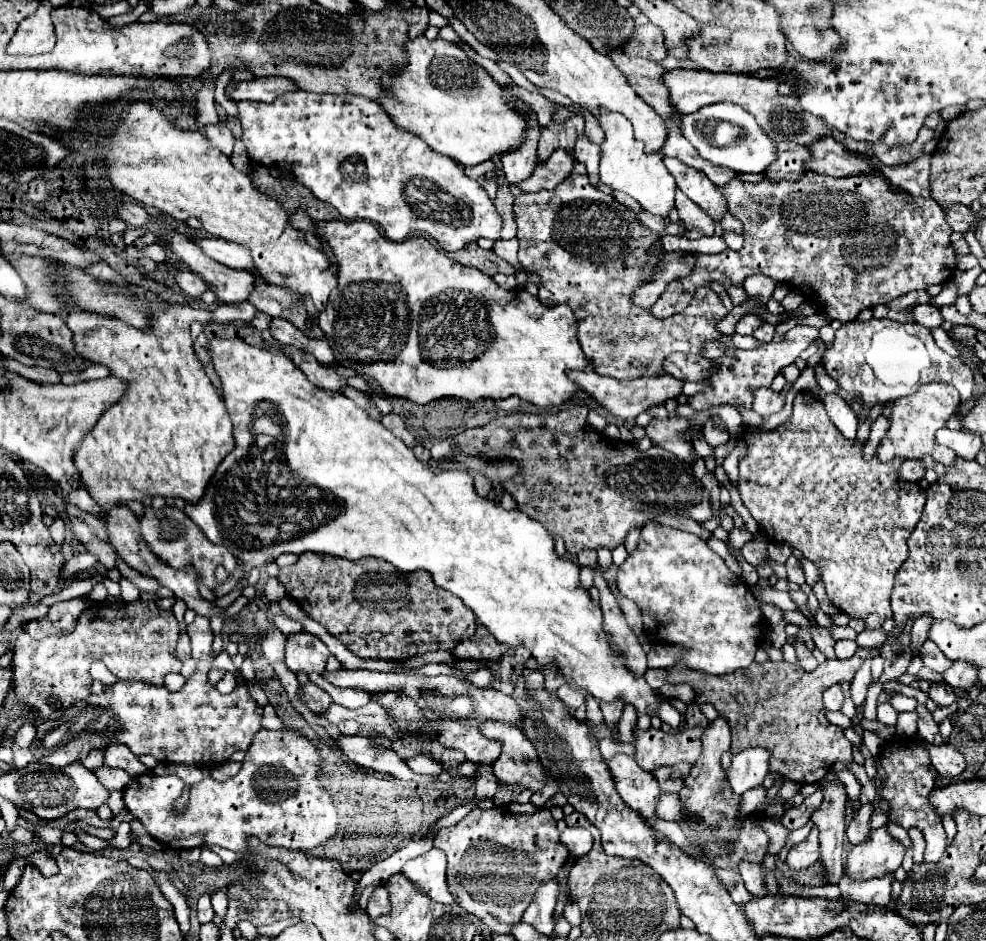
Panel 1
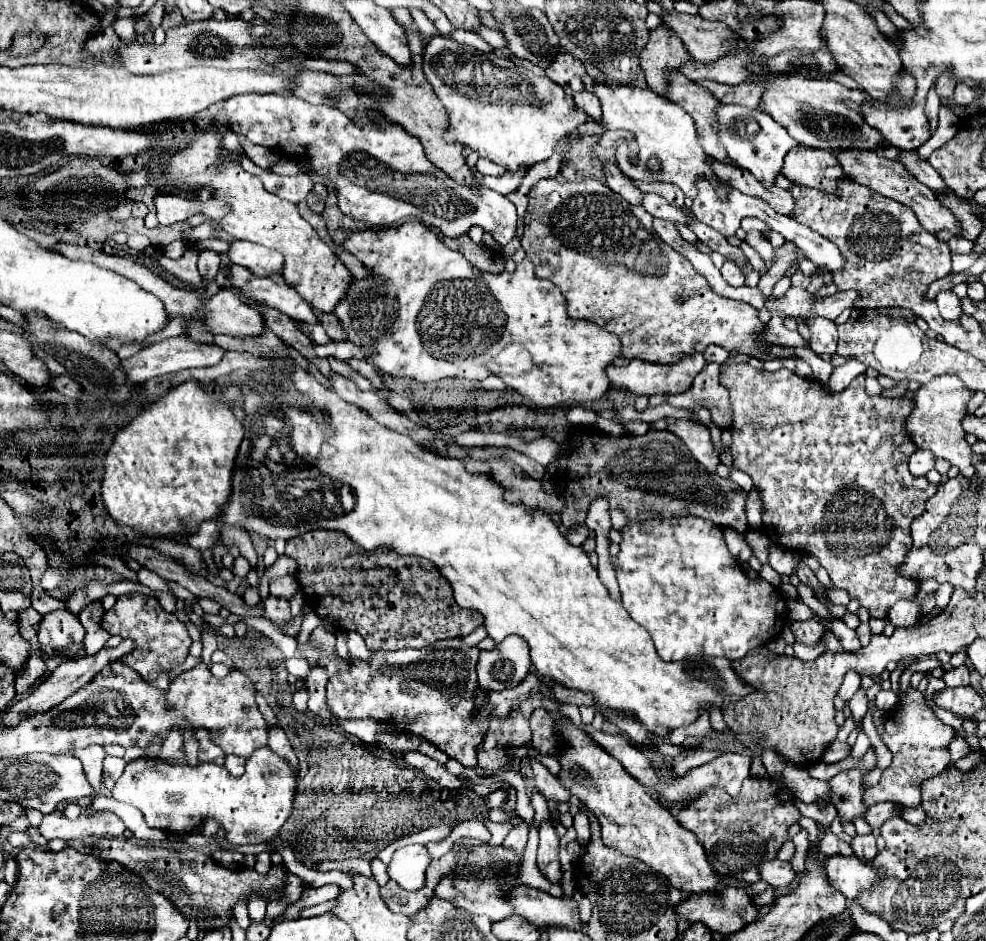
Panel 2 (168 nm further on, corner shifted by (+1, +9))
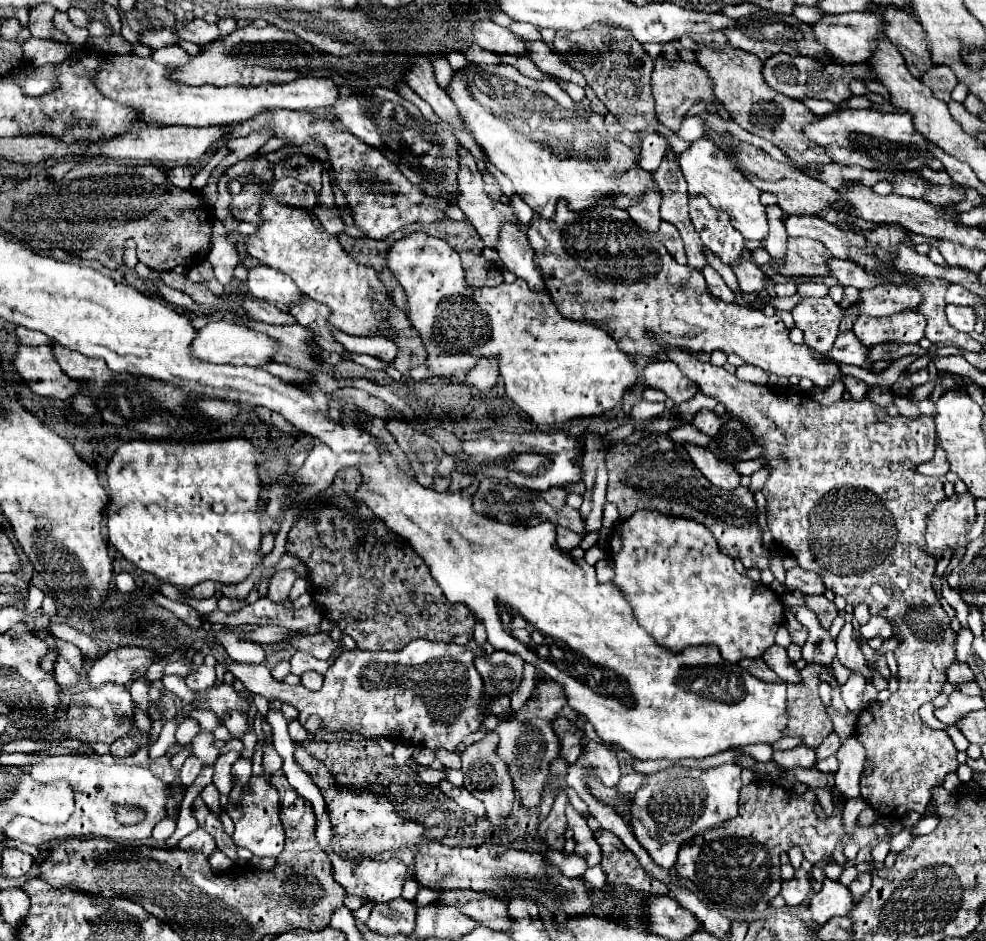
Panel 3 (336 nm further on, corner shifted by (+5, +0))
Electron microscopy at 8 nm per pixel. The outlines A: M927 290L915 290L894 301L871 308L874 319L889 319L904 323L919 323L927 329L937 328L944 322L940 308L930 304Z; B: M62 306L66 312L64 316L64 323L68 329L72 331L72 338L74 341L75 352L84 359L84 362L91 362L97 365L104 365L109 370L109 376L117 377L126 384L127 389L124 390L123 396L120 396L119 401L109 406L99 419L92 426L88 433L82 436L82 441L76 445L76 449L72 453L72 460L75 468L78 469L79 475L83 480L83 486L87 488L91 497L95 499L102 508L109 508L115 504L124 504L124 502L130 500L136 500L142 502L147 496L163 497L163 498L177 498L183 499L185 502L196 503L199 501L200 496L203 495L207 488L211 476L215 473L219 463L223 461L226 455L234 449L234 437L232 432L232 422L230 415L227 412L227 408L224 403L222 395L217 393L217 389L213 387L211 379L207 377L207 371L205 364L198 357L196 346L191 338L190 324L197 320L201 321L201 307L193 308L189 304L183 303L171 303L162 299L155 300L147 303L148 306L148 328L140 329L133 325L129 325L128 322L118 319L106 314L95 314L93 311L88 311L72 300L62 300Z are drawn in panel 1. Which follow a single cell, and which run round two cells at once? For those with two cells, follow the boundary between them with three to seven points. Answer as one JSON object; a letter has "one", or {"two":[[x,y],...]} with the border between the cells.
{"A":{"two":[[929,303],[919,303],[912,309],[912,319],[914,321]]},"B":"one"}

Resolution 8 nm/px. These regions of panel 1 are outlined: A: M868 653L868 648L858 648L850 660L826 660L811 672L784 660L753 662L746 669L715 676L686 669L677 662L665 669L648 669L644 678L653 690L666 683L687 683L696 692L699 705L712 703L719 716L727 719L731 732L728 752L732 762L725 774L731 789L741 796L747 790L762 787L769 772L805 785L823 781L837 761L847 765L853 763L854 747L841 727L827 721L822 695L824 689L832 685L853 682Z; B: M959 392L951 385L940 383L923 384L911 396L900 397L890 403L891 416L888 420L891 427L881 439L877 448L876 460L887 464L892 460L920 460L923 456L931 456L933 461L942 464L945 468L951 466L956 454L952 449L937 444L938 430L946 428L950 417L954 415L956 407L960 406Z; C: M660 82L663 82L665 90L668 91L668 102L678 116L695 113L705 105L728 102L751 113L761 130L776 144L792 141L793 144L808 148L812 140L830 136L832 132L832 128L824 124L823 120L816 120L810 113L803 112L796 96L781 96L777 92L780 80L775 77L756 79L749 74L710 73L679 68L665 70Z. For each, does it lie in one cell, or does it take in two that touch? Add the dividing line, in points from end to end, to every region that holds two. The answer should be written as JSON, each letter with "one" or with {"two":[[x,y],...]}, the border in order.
{"A":{"two":[[732,756],[750,746],[768,748],[771,755],[769,761],[770,771]]},"B":"one","C":"one"}

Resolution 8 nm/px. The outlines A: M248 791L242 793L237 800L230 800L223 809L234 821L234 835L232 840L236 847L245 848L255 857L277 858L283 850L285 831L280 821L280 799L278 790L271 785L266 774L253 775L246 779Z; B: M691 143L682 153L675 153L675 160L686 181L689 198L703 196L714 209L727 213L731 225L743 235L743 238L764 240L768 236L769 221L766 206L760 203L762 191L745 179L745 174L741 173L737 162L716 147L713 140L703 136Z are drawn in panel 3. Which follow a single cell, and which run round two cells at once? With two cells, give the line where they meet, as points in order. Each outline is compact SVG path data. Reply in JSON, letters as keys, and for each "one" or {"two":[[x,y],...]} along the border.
{"A":"one","B":"one"}

